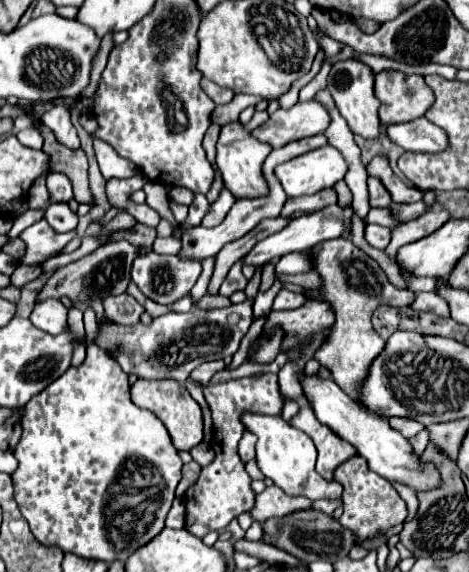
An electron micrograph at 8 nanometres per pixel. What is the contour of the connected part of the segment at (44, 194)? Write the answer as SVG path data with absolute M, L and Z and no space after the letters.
M39 176L39 178L33 182L33 188L29 190L29 196L27 196L29 208L45 208L45 206L47 206L49 192L47 192L47 186L45 186L45 178L47 178L47 176Z

